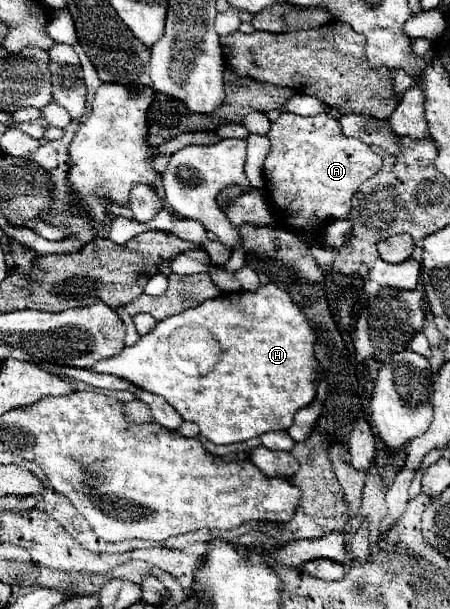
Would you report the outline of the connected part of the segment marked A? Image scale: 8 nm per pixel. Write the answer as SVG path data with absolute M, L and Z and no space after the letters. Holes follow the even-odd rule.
M282 113L270 131L270 153L264 161L264 191L266 199L282 221L296 235L304 235L306 243L318 243L324 225L332 219L346 219L350 213L350 201L358 187L370 179L382 165L382 157L366 143L354 137L346 137L340 125L330 115L300 117L294 113ZM316 219L312 229L304 229L304 223Z

